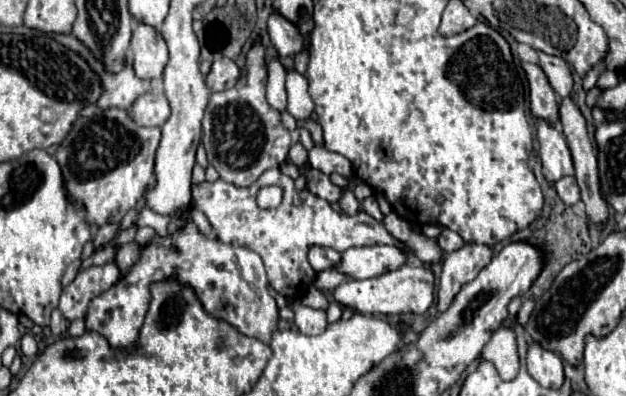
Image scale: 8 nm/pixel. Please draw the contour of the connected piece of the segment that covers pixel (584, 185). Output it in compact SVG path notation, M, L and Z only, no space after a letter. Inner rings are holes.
M566 97L562 99L560 103L560 123L562 123L562 131L564 131L564 137L568 141L568 147L570 147L570 153L572 153L572 159L574 159L574 169L576 169L576 179L578 179L578 187L582 191L582 201L586 203L586 215L602 225L608 217L608 205L606 201L602 199L600 195L600 187L598 187L598 161L596 161L596 153L594 153L594 147L588 139L588 129L586 129L586 119L582 117L580 109L576 107L576 103Z

